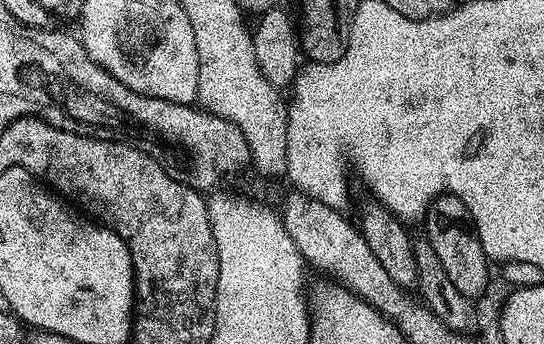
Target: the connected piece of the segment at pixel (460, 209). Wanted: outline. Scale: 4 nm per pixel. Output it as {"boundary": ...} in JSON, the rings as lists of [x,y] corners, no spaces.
{"boundary":[[[436,196],[425,209],[424,224],[424,239],[429,241],[431,250],[435,250],[439,262],[443,262],[443,271],[447,273],[447,278],[451,278],[451,286],[455,286],[455,290],[459,290],[464,296],[476,298],[489,284],[491,264],[486,257],[482,237],[473,229],[475,221],[469,215],[467,206],[458,196]]]}

